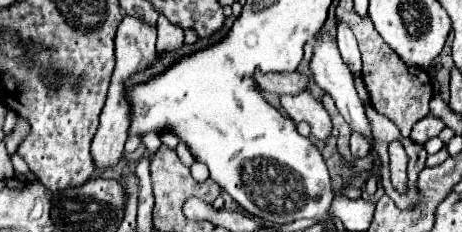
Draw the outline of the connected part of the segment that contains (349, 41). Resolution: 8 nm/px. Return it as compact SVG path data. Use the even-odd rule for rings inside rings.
M338 22L338 36L336 38L338 38L338 48L340 48L344 62L348 62L352 72L360 72L362 70L362 58L360 58L358 42L356 42L356 38L354 38L354 34L346 22Z

